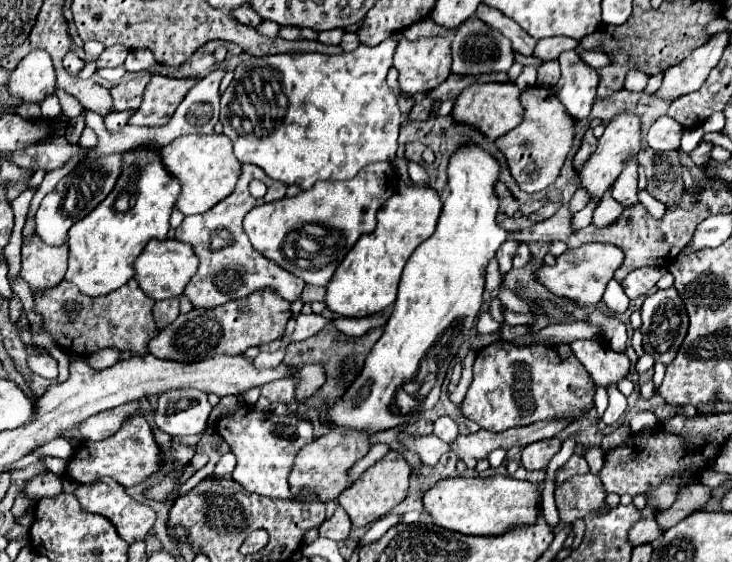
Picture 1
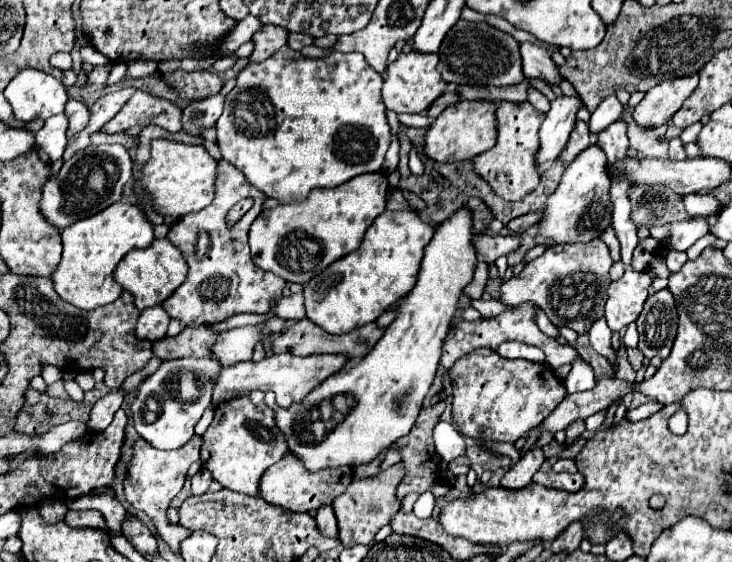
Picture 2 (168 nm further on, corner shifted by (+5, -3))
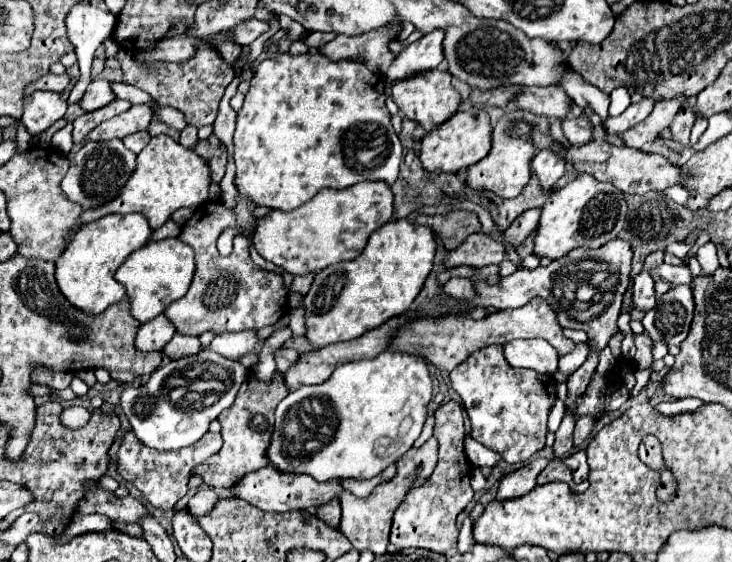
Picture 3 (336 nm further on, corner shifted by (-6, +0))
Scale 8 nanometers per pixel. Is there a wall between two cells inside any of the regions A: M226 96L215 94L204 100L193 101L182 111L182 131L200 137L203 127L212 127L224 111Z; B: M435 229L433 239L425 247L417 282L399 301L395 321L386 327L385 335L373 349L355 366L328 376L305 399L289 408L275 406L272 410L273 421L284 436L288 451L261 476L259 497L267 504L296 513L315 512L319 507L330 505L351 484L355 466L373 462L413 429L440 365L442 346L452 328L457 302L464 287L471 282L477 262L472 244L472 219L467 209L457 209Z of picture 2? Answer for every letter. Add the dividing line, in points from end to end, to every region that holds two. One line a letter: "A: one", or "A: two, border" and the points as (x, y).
A: one
B: two, border (287, 452), (292, 453), (309, 471), (345, 465), (352, 469)

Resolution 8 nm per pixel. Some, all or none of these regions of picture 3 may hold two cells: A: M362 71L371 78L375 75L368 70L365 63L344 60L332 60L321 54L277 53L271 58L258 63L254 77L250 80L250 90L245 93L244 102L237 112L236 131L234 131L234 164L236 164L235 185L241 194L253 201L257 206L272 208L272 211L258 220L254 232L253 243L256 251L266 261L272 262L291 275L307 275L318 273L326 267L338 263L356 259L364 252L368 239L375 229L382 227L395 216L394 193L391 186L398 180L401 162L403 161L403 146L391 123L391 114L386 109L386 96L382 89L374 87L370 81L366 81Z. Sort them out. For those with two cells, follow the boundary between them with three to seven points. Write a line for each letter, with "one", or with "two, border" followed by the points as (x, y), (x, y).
A: two, border (390, 186), (383, 180), (361, 180), (344, 188), (324, 187), (291, 210), (272, 210)

